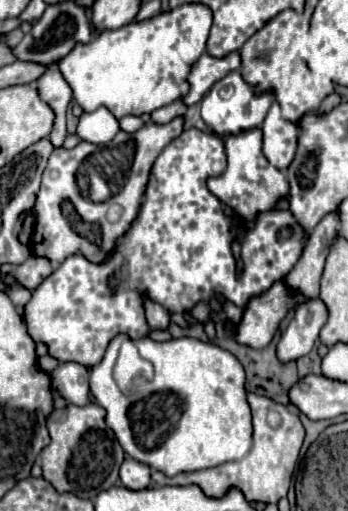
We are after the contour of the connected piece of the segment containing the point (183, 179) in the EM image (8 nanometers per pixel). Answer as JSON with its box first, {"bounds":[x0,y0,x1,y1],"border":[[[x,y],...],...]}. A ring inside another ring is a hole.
{"bounds":[25,128,307,368],"border":[[[189,128],[189,130],[183,130],[181,136],[177,136],[175,140],[169,142],[169,146],[159,154],[159,158],[155,160],[153,168],[151,168],[151,174],[149,174],[149,182],[147,182],[147,188],[145,188],[145,198],[143,198],[143,204],[139,208],[139,214],[137,218],[131,222],[127,234],[123,234],[121,238],[117,238],[115,242],[115,248],[113,252],[109,254],[107,260],[103,260],[101,264],[97,262],[91,262],[87,260],[83,254],[71,254],[63,264],[57,266],[57,270],[45,278],[45,282],[41,286],[37,286],[37,290],[33,290],[33,298],[29,300],[29,304],[25,306],[25,322],[29,322],[29,336],[35,340],[35,342],[43,342],[49,350],[49,356],[53,356],[55,360],[59,362],[77,362],[77,364],[83,364],[87,368],[93,368],[97,366],[97,362],[101,362],[103,354],[105,354],[105,348],[107,344],[119,334],[127,334],[131,340],[139,340],[143,336],[149,334],[149,326],[147,326],[147,320],[145,320],[145,308],[143,308],[143,300],[149,298],[151,302],[157,302],[161,304],[167,312],[191,312],[191,308],[197,304],[197,302],[209,302],[213,296],[223,296],[227,298],[229,302],[233,302],[235,306],[247,306],[247,302],[255,296],[261,296],[265,294],[265,290],[269,290],[275,282],[279,282],[297,262],[297,258],[301,256],[301,250],[305,248],[305,242],[307,242],[307,234],[305,230],[297,224],[297,220],[293,218],[293,214],[289,210],[269,210],[269,212],[261,212],[257,214],[255,218],[255,226],[249,228],[243,218],[239,216],[231,216],[225,212],[223,208],[223,202],[207,188],[207,178],[211,176],[219,176],[227,166],[227,154],[225,154],[225,142],[223,138],[211,134],[211,132],[205,132],[205,130],[199,130],[199,128]],[[233,242],[239,242],[241,244],[241,262],[243,262],[243,270],[237,274],[237,260],[233,256]]]}

